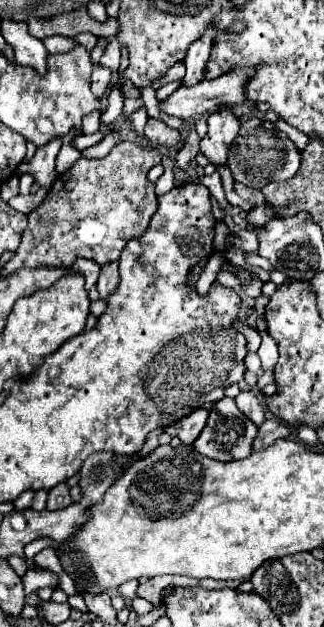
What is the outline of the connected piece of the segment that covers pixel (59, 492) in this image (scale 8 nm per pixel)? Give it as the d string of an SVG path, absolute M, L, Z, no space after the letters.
M60 483L56 485L52 491L48 491L48 503L46 503L46 509L48 511L56 511L56 509L64 509L72 503L70 499L70 489L66 483Z

